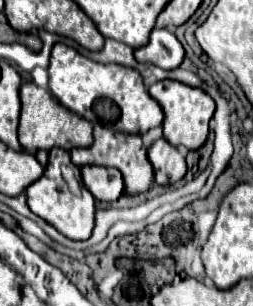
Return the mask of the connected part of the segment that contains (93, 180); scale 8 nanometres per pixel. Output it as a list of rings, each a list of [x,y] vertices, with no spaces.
[[[82,166],[82,182],[96,200],[112,202],[124,192],[122,174],[116,168],[104,166]]]

